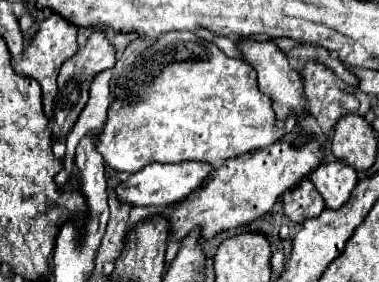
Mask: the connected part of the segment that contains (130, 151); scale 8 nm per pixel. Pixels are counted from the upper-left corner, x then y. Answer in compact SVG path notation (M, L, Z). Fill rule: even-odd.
M166 32L158 36L144 52L138 66L146 70L136 72L134 68L124 78L126 84L138 92L130 92L126 86L116 86L114 102L110 104L104 130L98 138L98 152L116 172L134 174L154 162L178 164L184 160L202 160L220 166L228 158L278 142L296 126L294 114L284 122L276 120L270 98L258 90L256 72L250 64L244 64L242 58L228 58L216 44L202 40L194 32ZM148 66L158 68L158 72L150 74Z

